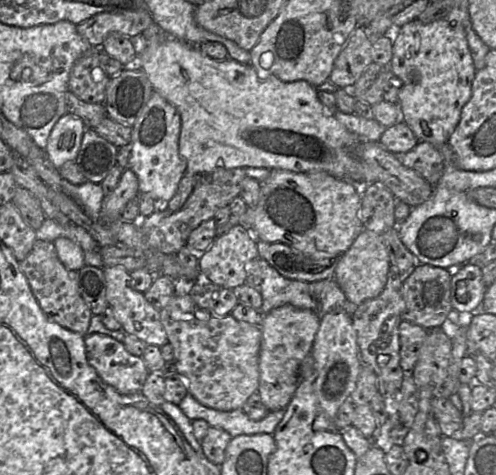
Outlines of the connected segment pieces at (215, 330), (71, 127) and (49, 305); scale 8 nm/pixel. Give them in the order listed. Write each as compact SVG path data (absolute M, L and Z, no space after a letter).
M182 291L174 294L160 309L160 321L173 348L173 362L177 373L186 381L188 393L202 405L212 409L242 409L247 399L256 393L259 387L259 353L262 340L260 326L240 322L231 314L223 317L213 315L208 310L199 308L190 295Z
M69 112L62 115L55 123L50 132L45 151L48 159L56 169L59 169L68 161L75 161L85 129L86 126L82 119Z
M36 240L19 266L44 314L63 328L85 337L92 317L91 310L79 292L77 271L69 270L61 263L53 242Z

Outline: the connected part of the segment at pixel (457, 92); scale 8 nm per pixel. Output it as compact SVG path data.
M445 18L430 23L415 19L393 31L393 56L389 69L400 82L398 106L404 122L414 132L420 142L429 142L436 148L447 143L461 119L463 106L472 95L472 83L477 72L469 49L465 27Z

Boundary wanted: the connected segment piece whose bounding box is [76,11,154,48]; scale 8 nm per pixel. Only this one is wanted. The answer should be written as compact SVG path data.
M149 11L127 14L101 12L77 24L76 29L78 34L92 47L101 48L103 41L112 33L119 33L129 38L137 39L153 22L154 20Z

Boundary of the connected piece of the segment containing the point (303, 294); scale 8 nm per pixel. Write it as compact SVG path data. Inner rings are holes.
M258 257L258 261L262 271L262 283L259 287L263 301L259 311L262 315L267 314L272 309L281 307L285 304L290 304L300 309L312 310L319 319L322 319L327 313L332 311L344 311L352 317L356 307L359 306L350 303L346 299L345 294L334 278L312 283L291 280L282 276L277 270L270 266L265 259Z

